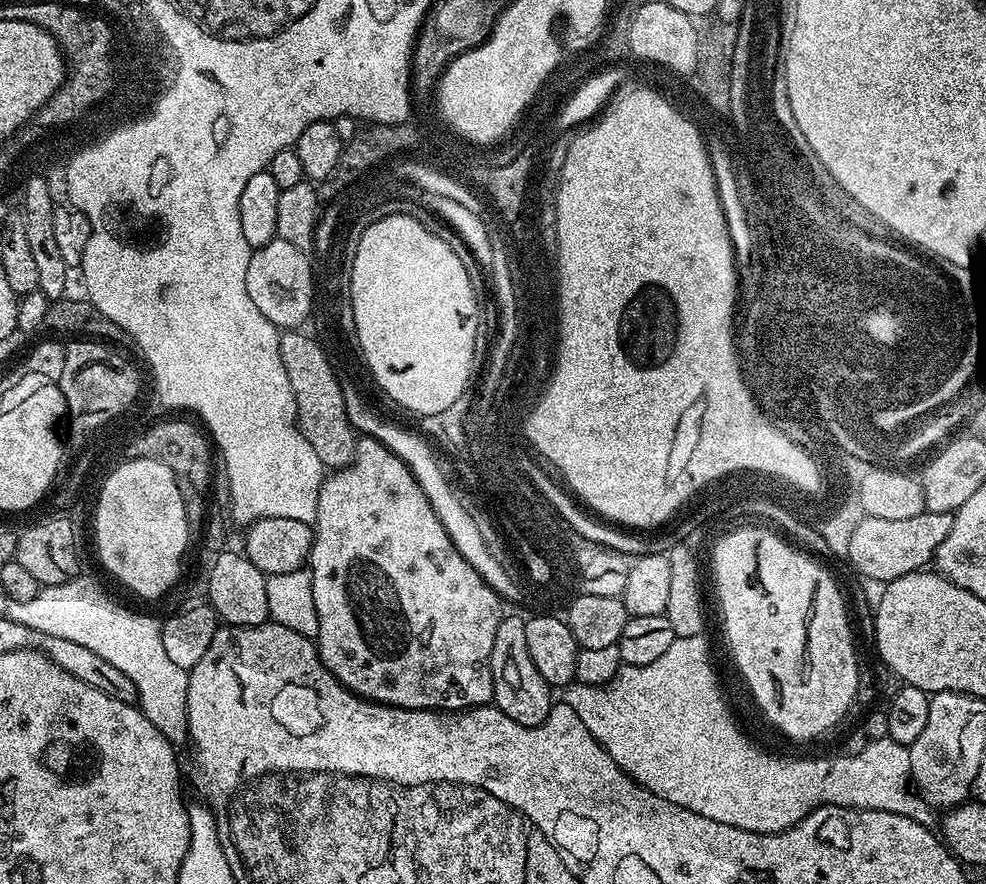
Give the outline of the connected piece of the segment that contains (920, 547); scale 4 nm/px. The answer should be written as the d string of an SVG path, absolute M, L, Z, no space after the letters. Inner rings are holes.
M927 510L922 514L914 514L914 518L901 520L864 516L860 521L855 521L850 531L847 563L861 577L869 576L884 581L902 578L902 574L927 569L935 561L938 546L942 546L946 534L950 534L952 517L951 512Z

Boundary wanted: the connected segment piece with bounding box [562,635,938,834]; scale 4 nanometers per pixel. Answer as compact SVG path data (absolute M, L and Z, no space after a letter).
M703 635L678 637L670 642L668 649L655 662L646 662L646 666L624 664L615 678L606 684L573 682L563 689L563 704L570 706L574 714L582 718L586 730L590 730L592 737L631 780L650 790L650 794L658 794L658 798L674 802L674 806L702 814L702 818L714 818L714 822L726 822L726 826L758 834L774 834L793 828L823 804L902 814L927 828L937 827L937 809L924 801L912 783L907 744L879 740L870 742L870 746L861 752L828 756L825 760L787 760L784 756L763 752L736 725L720 693L720 684L716 681L716 672L708 657L708 644L704 639Z

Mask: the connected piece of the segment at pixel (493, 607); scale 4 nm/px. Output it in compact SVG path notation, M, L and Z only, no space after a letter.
M361 435L356 442L352 463L345 468L335 469L324 477L324 484L318 494L310 571L315 609L318 610L318 634L314 637L316 650L324 665L334 674L334 678L338 678L338 682L342 682L357 696L374 700L377 704L392 704L395 708L430 708L449 712L482 708L493 703L490 658L494 650L494 633L502 619L501 597L480 577L478 570L474 570L474 566L470 566L470 562L466 562L466 558L462 558L458 550L454 550L450 534L442 530L442 522L438 522L438 514L434 514L430 502L426 502L426 494L422 494L422 486L418 486L414 474L386 445L373 436Z

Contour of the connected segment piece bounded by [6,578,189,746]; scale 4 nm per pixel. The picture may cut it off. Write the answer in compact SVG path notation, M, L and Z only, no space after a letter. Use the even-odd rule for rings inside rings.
M77 578L58 586L41 587L40 593L30 598L30 602L9 603L6 615L9 620L22 622L22 626L42 630L42 634L54 634L58 638L66 638L66 642L79 642L89 650L94 650L94 654L106 658L106 662L122 670L122 674L126 674L130 682L134 682L138 707L146 718L150 718L150 722L154 722L156 729L173 745L187 745L189 743L188 672L182 666L177 666L162 647L161 621L155 620L152 616L143 616L140 612L131 612L130 609L115 604L106 593L100 592L98 585L84 579Z

